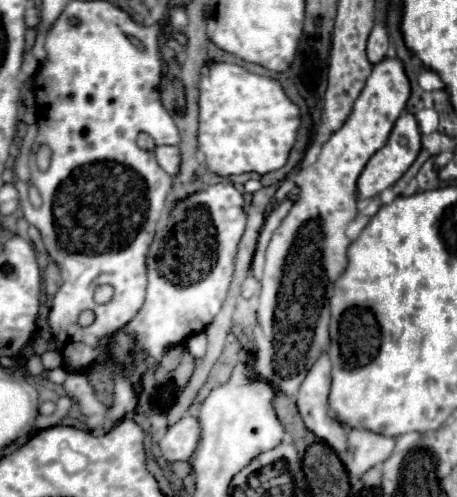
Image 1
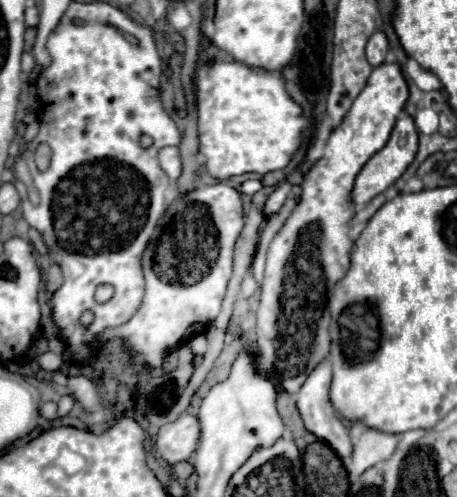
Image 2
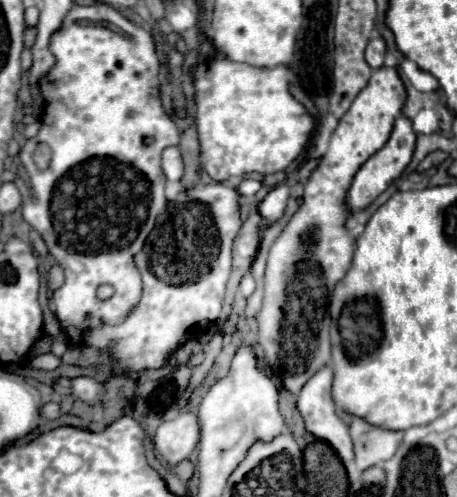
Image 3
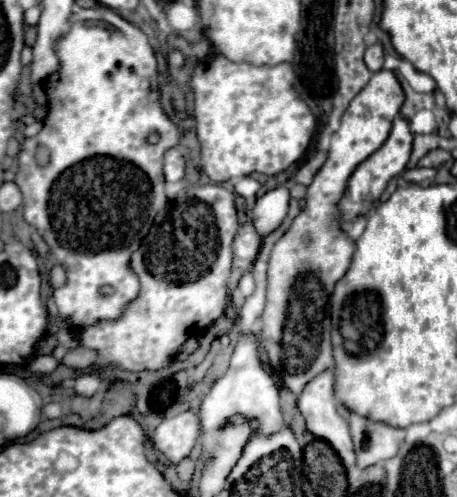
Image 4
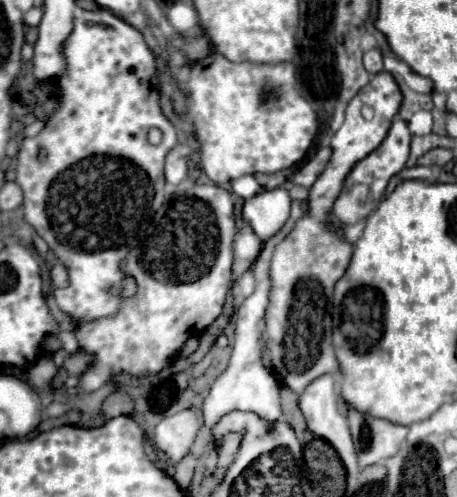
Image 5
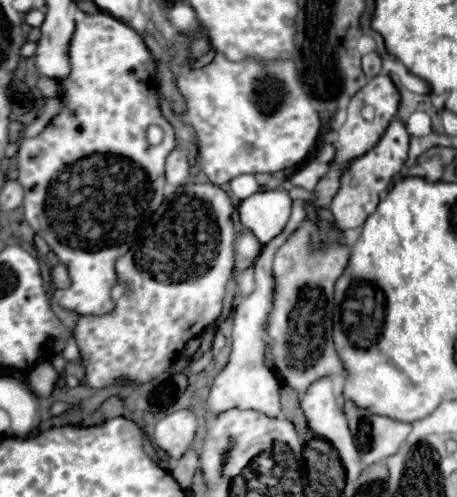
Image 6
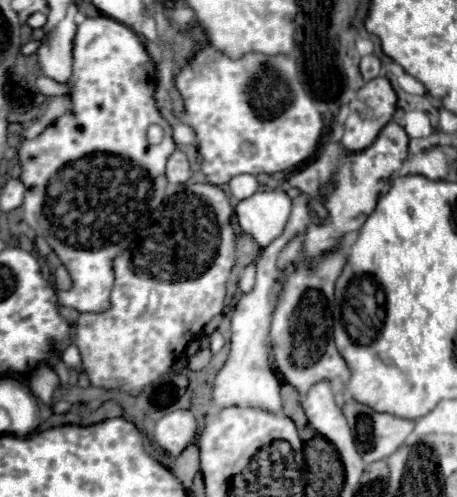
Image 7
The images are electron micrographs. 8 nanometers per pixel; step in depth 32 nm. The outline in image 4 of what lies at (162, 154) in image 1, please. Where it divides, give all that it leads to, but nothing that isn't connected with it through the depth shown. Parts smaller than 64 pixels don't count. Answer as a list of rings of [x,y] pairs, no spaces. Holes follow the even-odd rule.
[[[178,146],[166,150],[164,154],[164,176],[168,182],[180,182],[184,178],[184,170],[186,170],[186,162],[184,162],[184,154]]]

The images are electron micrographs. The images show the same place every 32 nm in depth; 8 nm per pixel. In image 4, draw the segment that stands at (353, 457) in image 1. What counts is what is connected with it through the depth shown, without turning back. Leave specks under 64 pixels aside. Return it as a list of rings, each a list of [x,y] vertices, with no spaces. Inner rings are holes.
[[[350,414],[350,434],[356,450],[356,464],[364,470],[396,456],[406,430],[388,428],[386,424],[376,424],[364,416]]]

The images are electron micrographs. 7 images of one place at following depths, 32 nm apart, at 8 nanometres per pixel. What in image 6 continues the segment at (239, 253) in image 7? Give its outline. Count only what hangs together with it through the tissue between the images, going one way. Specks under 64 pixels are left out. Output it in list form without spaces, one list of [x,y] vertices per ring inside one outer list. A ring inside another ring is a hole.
[[[242,230],[238,236],[236,236],[236,242],[234,242],[234,252],[236,252],[236,272],[242,272],[246,268],[250,268],[256,260],[256,256],[260,254],[262,250],[262,244],[256,240],[256,236],[250,232],[250,230]]]

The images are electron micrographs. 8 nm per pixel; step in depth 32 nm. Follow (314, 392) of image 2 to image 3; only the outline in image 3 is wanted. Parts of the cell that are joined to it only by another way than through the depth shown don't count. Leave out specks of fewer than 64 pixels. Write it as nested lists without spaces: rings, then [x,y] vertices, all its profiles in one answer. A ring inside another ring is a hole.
[[[326,364],[324,368],[320,368],[320,370],[302,386],[302,390],[300,390],[300,394],[298,394],[298,410],[300,410],[302,418],[304,418],[304,424],[306,424],[308,432],[312,432],[318,440],[328,442],[328,444],[338,452],[338,456],[342,458],[342,462],[346,464],[346,468],[348,468],[350,472],[354,472],[354,468],[352,468],[352,456],[354,456],[354,452],[352,452],[352,440],[350,440],[346,422],[344,422],[344,420],[338,416],[338,412],[336,412],[334,400],[332,400],[332,396],[330,396],[330,388],[332,388],[332,366]]]

